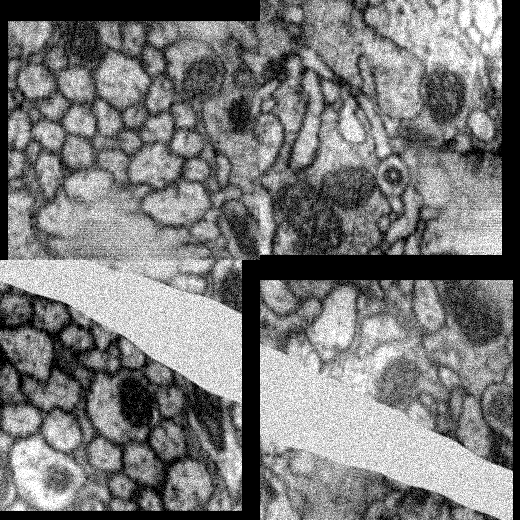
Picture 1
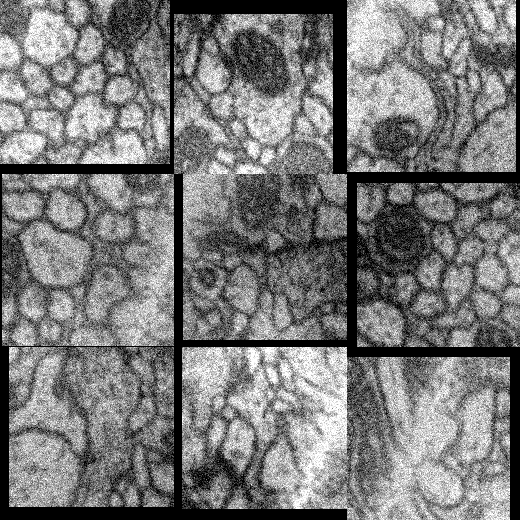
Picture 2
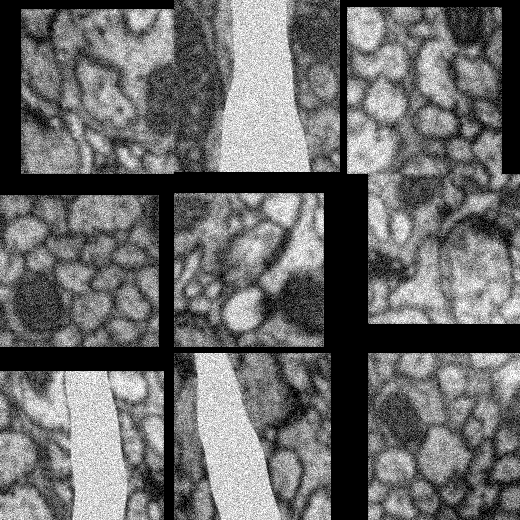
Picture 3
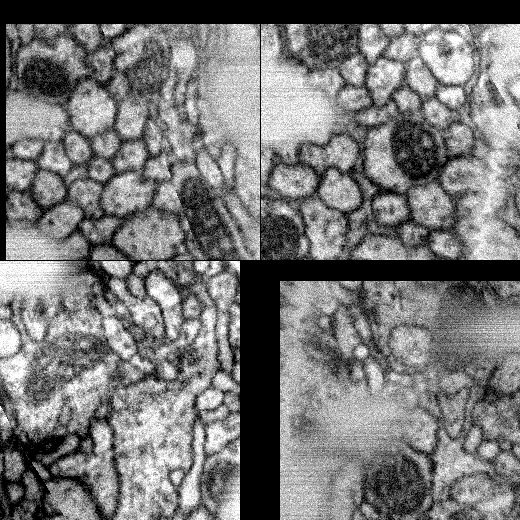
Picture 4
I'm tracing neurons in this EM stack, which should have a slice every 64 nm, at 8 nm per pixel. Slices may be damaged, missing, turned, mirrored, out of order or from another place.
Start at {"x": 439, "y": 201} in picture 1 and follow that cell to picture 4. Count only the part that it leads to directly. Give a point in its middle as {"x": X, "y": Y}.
{"x": 419, "y": 429}

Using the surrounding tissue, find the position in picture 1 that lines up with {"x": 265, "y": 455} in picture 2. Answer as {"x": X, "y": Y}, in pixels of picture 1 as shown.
{"x": 290, "y": 144}

